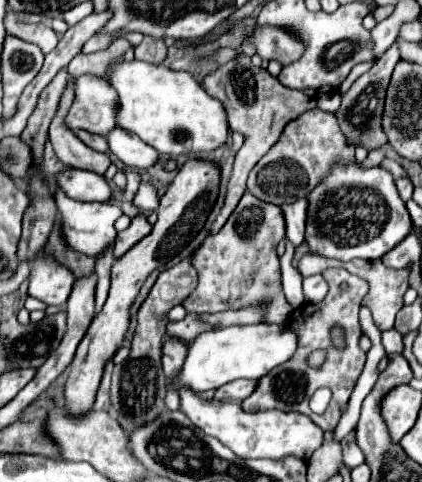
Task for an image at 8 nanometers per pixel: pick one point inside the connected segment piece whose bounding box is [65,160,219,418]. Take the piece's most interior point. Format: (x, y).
(183, 209)

